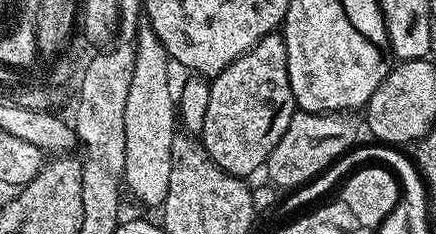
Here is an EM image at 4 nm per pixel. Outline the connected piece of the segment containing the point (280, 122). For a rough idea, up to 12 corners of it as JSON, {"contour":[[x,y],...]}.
{"contour":[[271,34],[209,81],[200,143],[250,178],[296,111]]}

